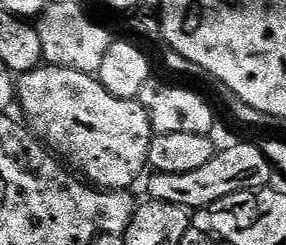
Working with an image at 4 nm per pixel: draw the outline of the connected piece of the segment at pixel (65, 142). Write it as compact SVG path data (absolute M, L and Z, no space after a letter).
M40 65L39 69L31 70L28 74L22 75L22 77L18 79L17 106L23 109L24 116L22 115L22 117L25 119L26 125L29 127L31 133L34 134L52 154L62 159L68 167L78 171L90 185L101 190L121 190L127 192L132 189L130 186L133 185L139 177L141 177L140 179L144 177L143 170L146 171L148 169L147 157L149 156L149 144L153 137L149 112L145 112L143 105L134 98L118 98L110 94L110 92L100 84L98 77L86 74L85 72L77 72L73 68L65 68L64 66Z

